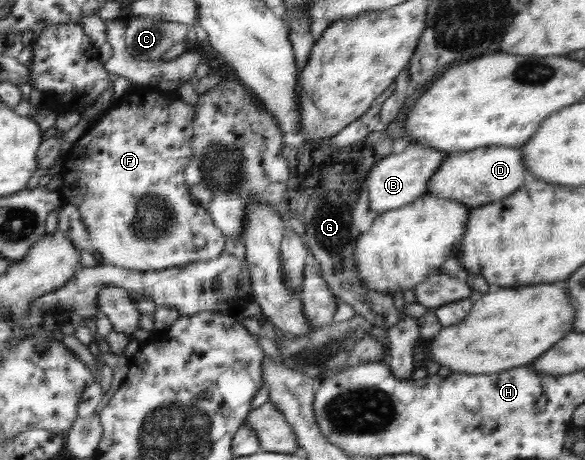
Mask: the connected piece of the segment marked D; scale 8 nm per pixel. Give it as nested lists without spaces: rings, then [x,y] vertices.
[[[490,146],[448,154],[436,173],[430,177],[426,193],[461,202],[470,209],[510,196],[529,174],[521,147]]]

